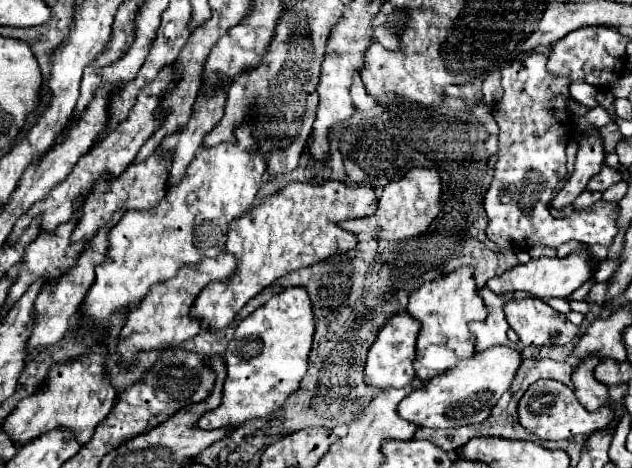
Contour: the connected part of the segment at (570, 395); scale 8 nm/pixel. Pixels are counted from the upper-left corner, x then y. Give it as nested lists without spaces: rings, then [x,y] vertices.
[[[557,380],[533,382],[519,400],[517,412],[519,412],[519,424],[541,440],[565,440],[575,438],[579,434],[587,436],[595,430],[601,430],[603,426],[609,426],[615,418],[609,406],[603,406],[603,410],[599,412],[587,412],[575,398],[575,392],[567,384],[561,384]]]

